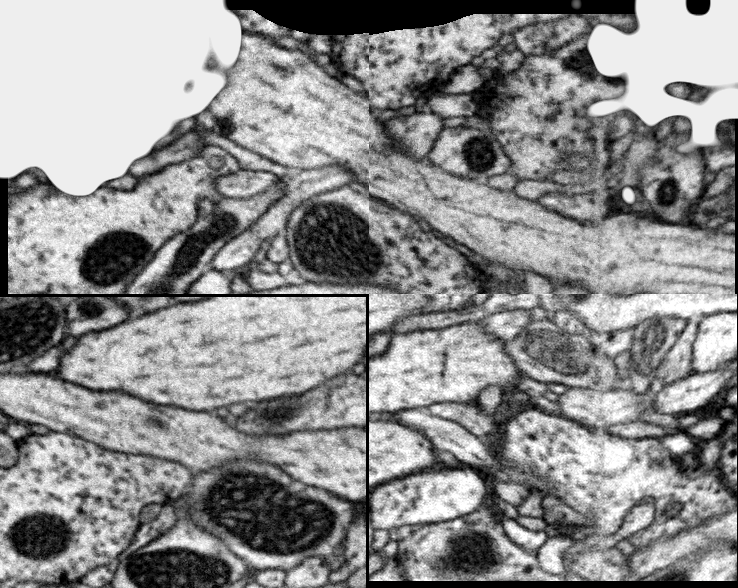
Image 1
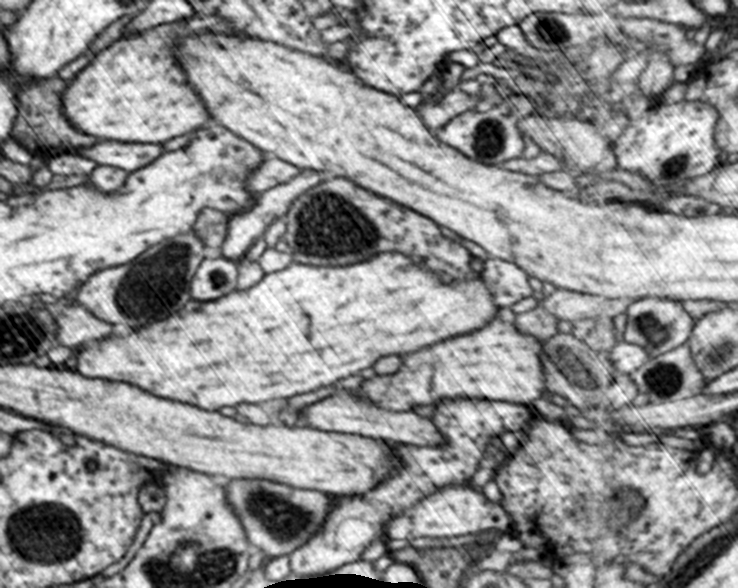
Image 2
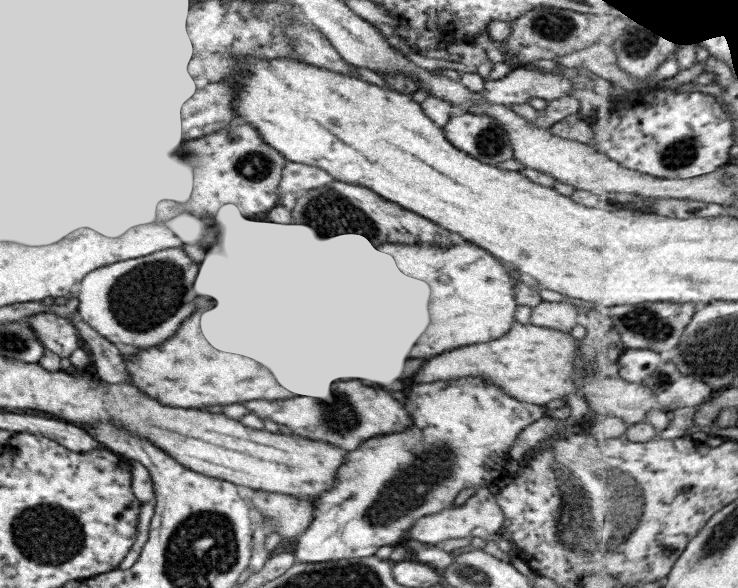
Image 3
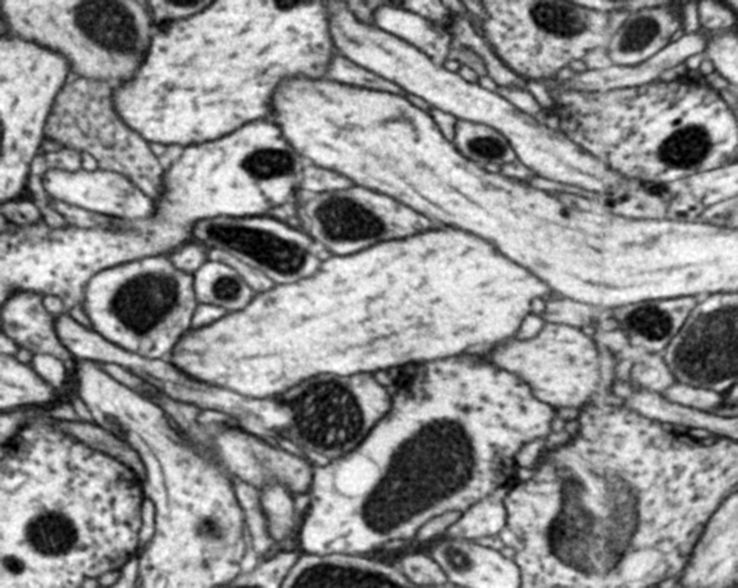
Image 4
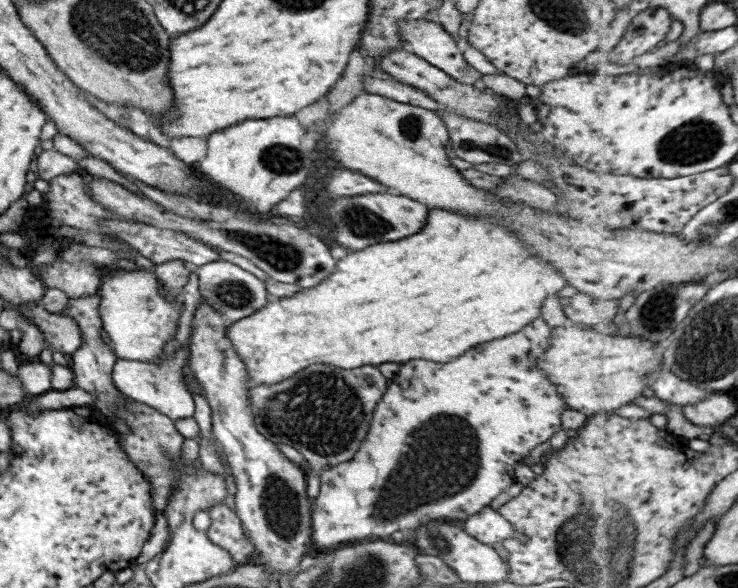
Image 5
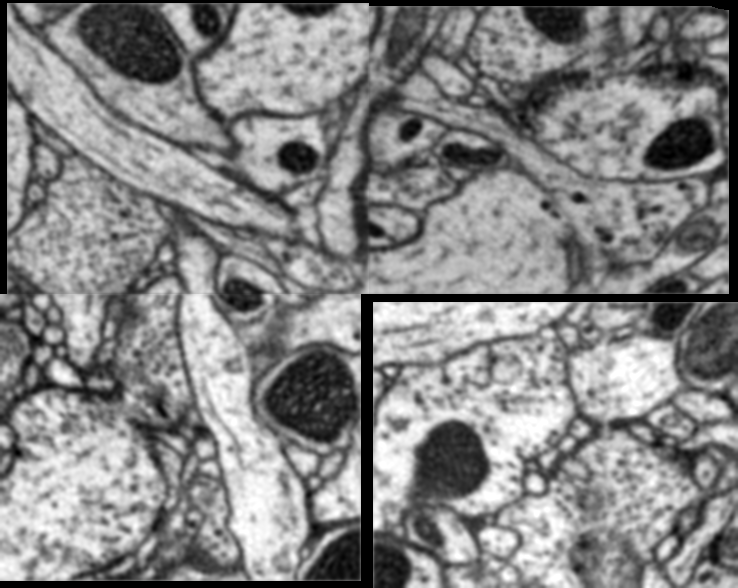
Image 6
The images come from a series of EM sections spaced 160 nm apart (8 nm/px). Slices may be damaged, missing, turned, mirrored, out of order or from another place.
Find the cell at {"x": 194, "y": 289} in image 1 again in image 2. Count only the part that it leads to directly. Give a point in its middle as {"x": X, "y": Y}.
{"x": 217, "y": 276}

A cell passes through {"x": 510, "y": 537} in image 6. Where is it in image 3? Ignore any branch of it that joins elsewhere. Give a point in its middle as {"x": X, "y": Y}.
{"x": 480, "y": 517}

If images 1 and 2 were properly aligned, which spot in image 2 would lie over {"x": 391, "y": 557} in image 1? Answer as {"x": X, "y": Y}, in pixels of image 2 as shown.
{"x": 393, "y": 564}

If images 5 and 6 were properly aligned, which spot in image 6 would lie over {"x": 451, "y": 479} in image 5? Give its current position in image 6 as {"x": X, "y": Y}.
{"x": 455, "y": 487}

